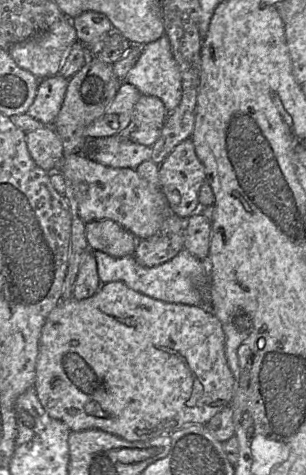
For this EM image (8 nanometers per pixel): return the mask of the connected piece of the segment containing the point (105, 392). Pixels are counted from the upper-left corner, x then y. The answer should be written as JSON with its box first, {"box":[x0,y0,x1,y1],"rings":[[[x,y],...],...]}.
{"box":[35,282,235,441],"rings":[[[122,282],[102,284],[95,295],[84,300],[61,301],[48,315],[39,340],[35,391],[47,414],[65,423],[71,431],[99,429],[126,441],[146,441],[192,424],[206,424],[215,414],[230,405],[235,379],[225,353],[225,334],[219,319],[209,308],[167,303],[136,292]]]}

